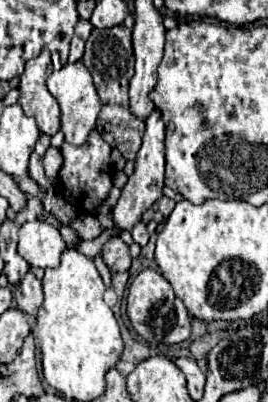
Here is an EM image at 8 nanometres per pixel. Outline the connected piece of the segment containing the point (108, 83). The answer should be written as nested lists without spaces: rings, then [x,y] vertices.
[[[121,24],[113,28],[99,30],[95,28],[85,44],[83,64],[89,68],[97,94],[101,98],[101,112],[97,118],[97,130],[103,136],[103,140],[117,148],[125,160],[135,160],[145,134],[145,120],[137,118],[129,108],[129,80],[133,76],[133,48],[131,48],[131,32]]]

